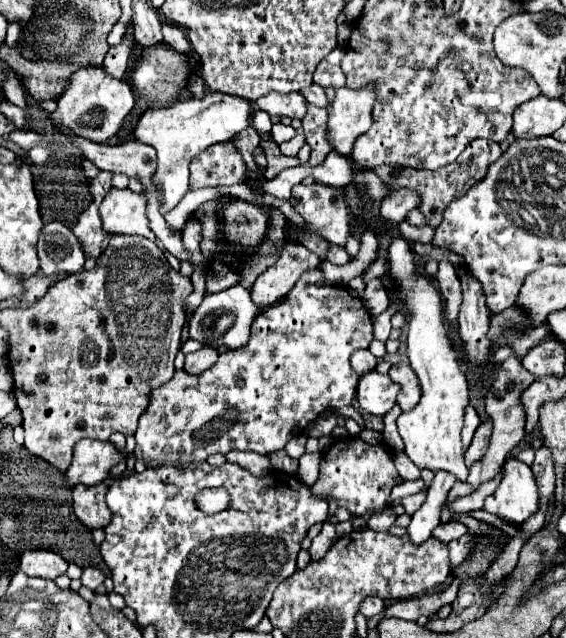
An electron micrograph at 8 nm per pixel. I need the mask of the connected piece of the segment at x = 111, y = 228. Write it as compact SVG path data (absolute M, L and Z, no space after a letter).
M111 190L103 204L99 206L99 216L103 230L107 234L137 234L151 242L157 242L155 234L147 228L145 198L143 194L133 194L131 190Z

